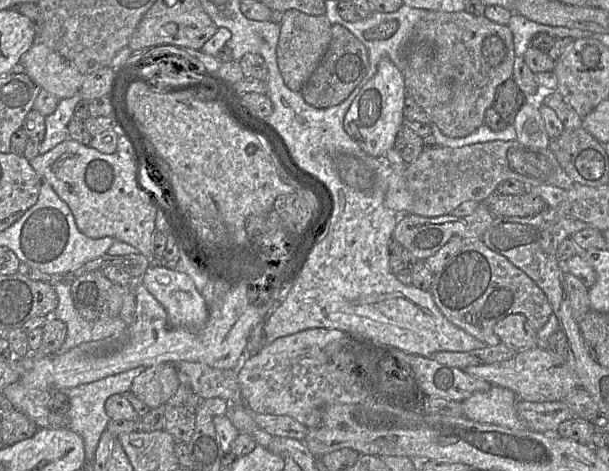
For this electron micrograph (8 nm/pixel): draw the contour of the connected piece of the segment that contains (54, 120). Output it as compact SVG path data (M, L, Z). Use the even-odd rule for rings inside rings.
M77 92L70 98L60 99L55 111L45 117L45 137L39 146L39 154L44 154L69 138L68 123L74 117L76 104L82 100Z

